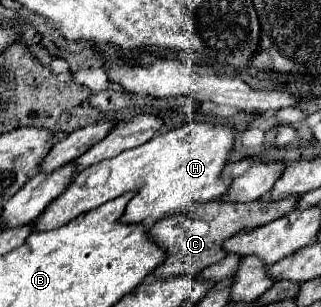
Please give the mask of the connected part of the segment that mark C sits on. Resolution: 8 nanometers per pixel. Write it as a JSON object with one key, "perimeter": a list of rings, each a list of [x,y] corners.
{"perimeter":[[[218,197],[206,203],[192,203],[188,213],[174,213],[156,221],[156,225],[150,229],[150,237],[154,239],[154,243],[166,249],[168,259],[152,273],[152,277],[164,279],[164,277],[182,275],[182,273],[198,275],[208,265],[218,263],[220,259],[226,257],[226,251],[222,251],[222,243],[226,239],[230,239],[242,229],[254,229],[290,213],[292,209],[296,209],[298,199],[300,197],[284,199],[282,203],[270,203],[270,207],[266,207],[262,199],[250,201],[250,203],[232,203],[232,201],[226,201],[224,197]]]}

